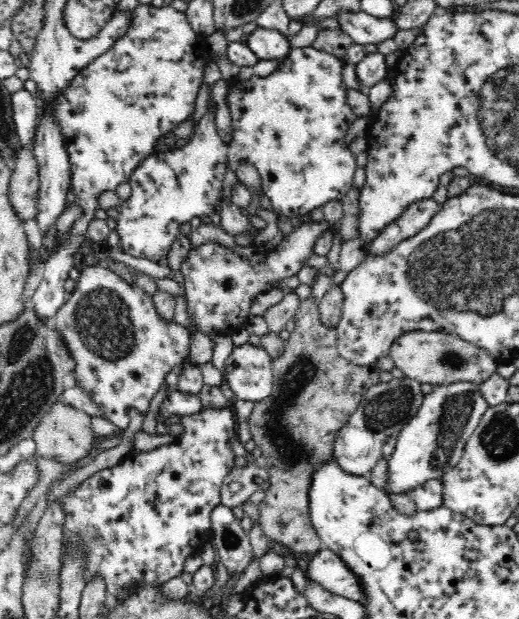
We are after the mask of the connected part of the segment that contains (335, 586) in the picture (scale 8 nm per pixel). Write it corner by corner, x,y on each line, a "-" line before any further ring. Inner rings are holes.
321,548
315,558
309,562
309,568
305,575
309,579
321,583
323,589
327,589
333,594
356,601
361,601
365,598
359,577
352,574
349,566
335,552
332,552
331,549

